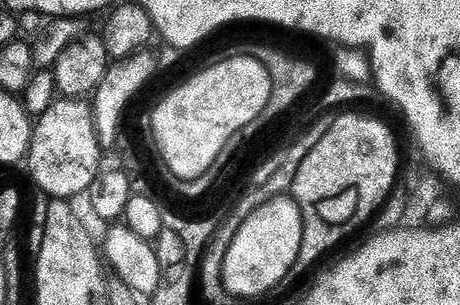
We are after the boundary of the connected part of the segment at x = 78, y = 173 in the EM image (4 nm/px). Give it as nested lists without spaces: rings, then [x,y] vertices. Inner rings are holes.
[[[58,98],[35,121],[26,165],[32,171],[33,182],[48,198],[71,201],[72,196],[83,197],[97,182],[102,172],[100,151],[102,145],[96,132],[93,105],[84,98]]]

